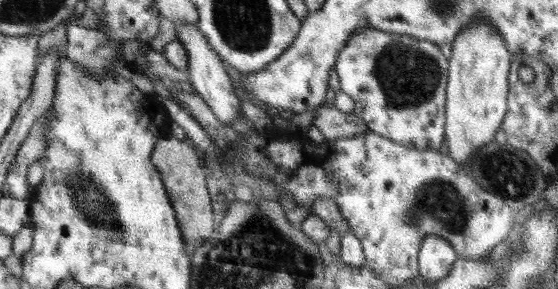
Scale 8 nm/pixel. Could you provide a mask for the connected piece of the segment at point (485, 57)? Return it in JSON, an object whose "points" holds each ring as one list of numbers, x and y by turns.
{"points":[[477,21,465,27,452,42,445,90,445,138,449,154,461,164,471,154,494,140,507,113,508,75,512,62,499,31,489,21]]}

